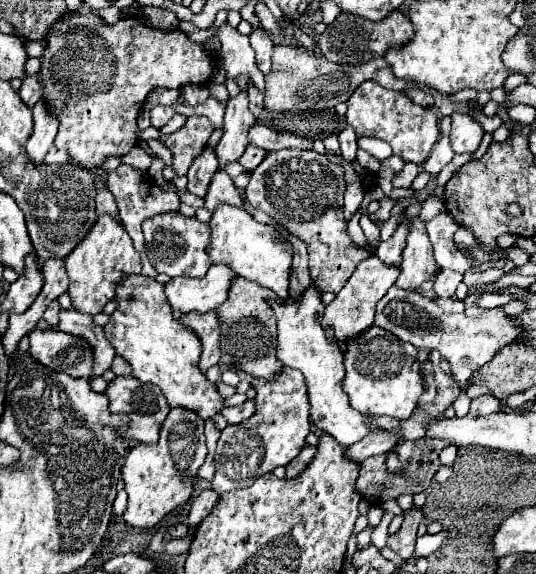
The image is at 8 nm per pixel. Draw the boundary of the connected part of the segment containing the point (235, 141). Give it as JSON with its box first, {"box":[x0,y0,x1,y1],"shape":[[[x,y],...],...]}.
{"box":[215,90,255,168],"shape":[[[241,90],[237,96],[227,100],[223,136],[215,148],[215,154],[219,158],[219,168],[223,168],[225,162],[235,162],[249,144],[247,130],[255,122],[255,118],[247,108],[247,96],[249,92]]]}

